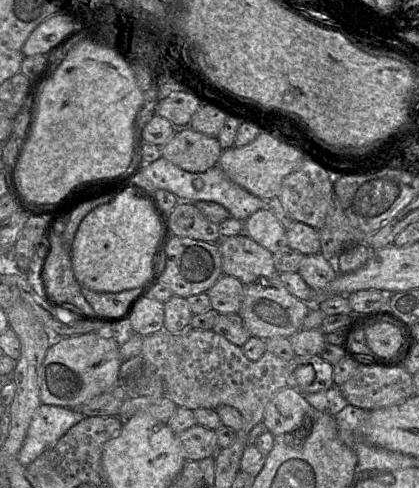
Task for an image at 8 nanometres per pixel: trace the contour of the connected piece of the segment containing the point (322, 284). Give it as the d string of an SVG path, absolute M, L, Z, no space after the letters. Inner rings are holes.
M321 253L304 255L298 273L314 292L321 292L339 274L334 262L328 261Z

